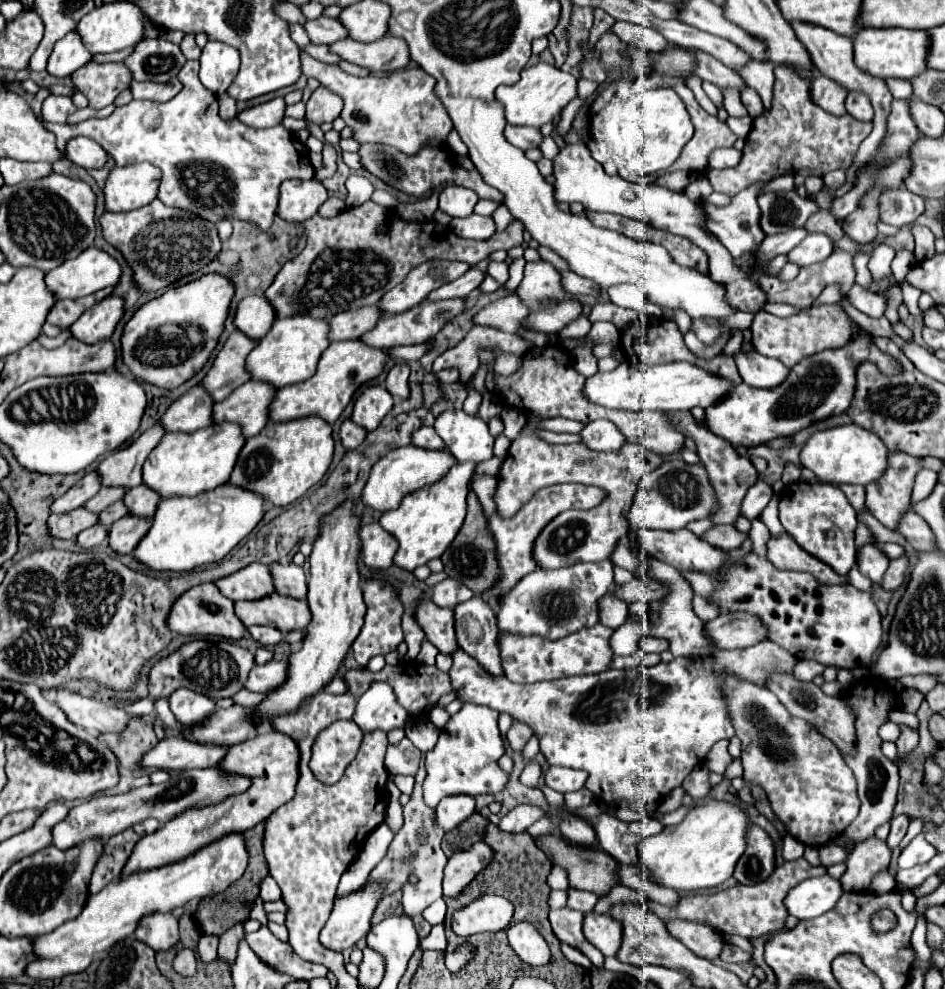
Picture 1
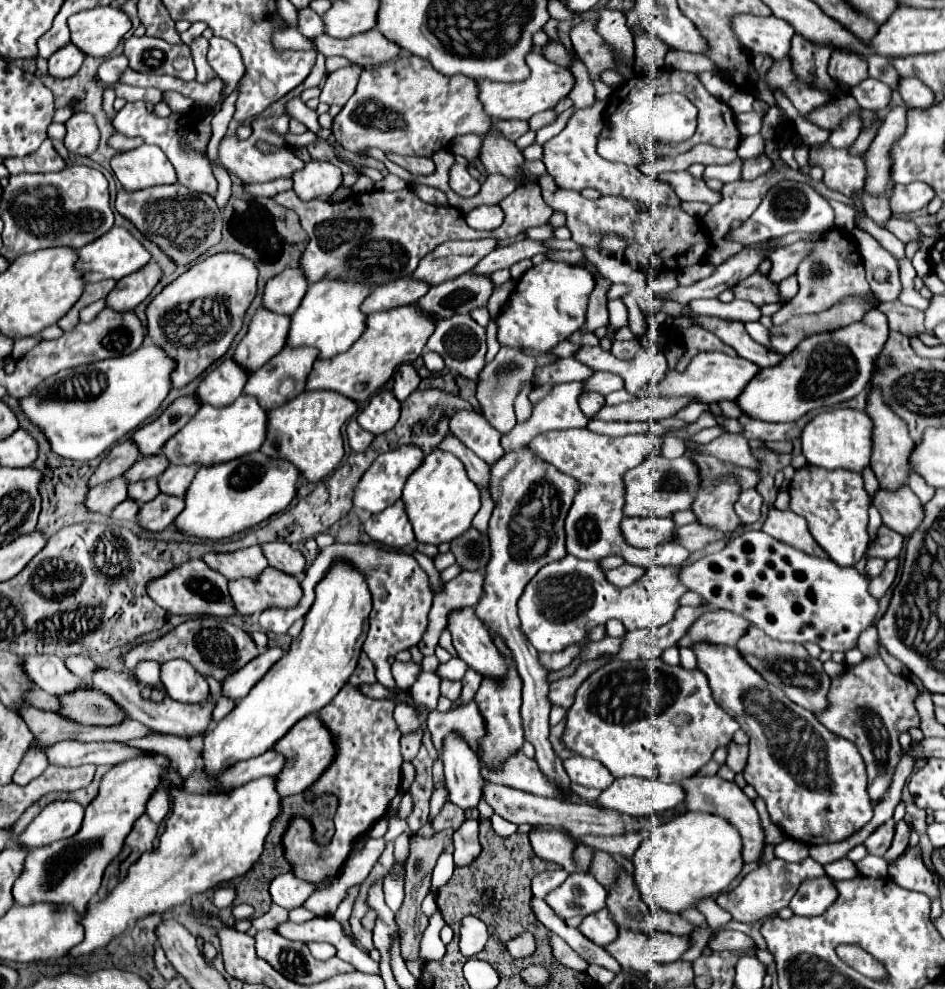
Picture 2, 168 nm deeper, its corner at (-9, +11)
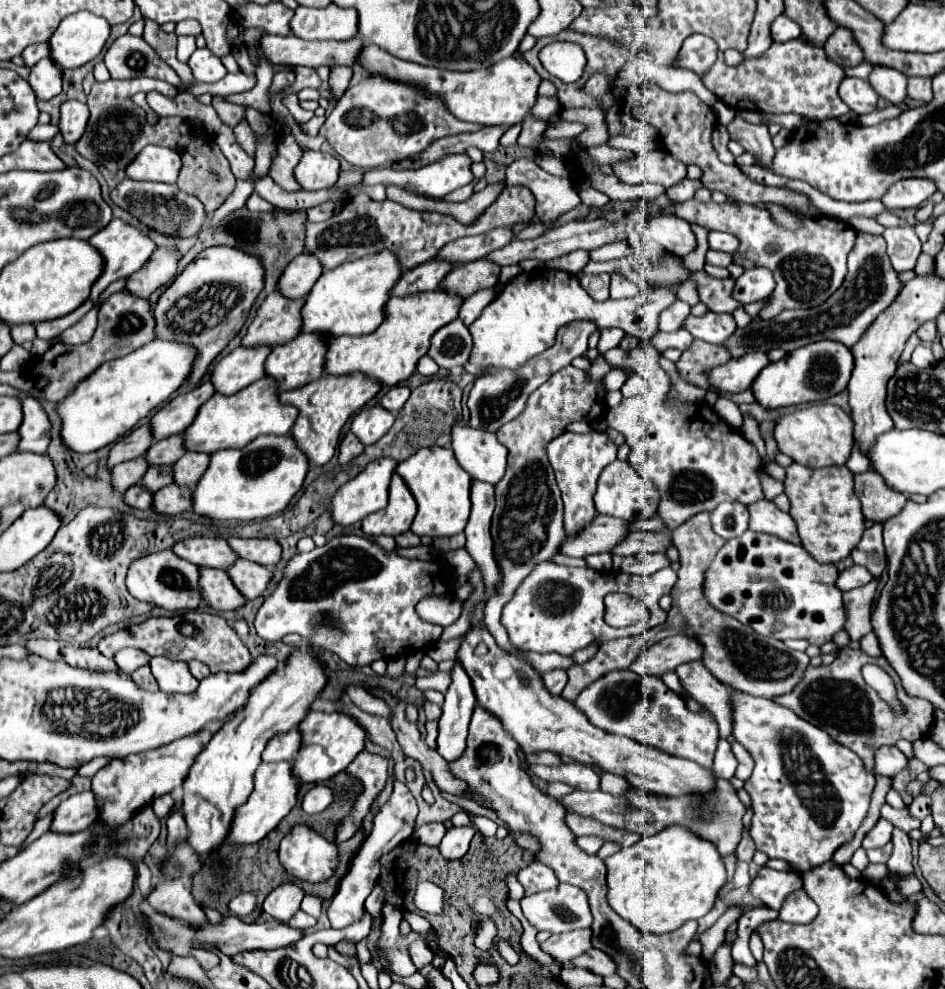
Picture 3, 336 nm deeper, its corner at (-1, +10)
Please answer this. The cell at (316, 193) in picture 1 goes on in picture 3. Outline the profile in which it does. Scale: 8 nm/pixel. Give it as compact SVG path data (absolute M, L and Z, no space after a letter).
M305 150L295 168L295 178L303 190L323 190L335 186L339 178L339 160L327 152Z

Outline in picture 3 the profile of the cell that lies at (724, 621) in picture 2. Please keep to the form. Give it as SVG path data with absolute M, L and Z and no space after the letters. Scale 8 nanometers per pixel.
M671 636L659 644L647 648L631 666L639 676L663 676L665 672L675 670L679 664L701 660L703 648L691 636Z

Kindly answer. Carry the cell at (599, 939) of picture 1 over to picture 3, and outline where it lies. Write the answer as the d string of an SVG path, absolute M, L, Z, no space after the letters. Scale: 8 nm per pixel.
M575 930L565 934L555 934L541 944L541 950L557 962L567 962L575 956L581 956L591 948L591 930Z

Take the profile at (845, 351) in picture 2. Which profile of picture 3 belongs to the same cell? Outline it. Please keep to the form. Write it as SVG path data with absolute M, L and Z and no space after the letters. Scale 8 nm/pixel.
M819 340L799 350L789 352L783 360L773 362L763 368L761 376L753 384L753 394L757 402L765 408L781 408L781 406L797 406L805 402L821 402L839 392L843 392L849 384L853 372L853 354L851 350L835 340Z

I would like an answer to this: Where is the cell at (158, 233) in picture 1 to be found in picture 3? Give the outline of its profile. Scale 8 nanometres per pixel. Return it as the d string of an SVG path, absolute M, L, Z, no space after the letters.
M125 178L113 192L111 192L111 200L121 206L123 210L127 210L129 214L133 214L137 220L141 220L145 226L163 232L163 234L171 234L171 236L193 236L197 234L203 224L205 224L205 208L203 204L187 194L181 192L175 184L159 184L159 182L137 182L131 178Z

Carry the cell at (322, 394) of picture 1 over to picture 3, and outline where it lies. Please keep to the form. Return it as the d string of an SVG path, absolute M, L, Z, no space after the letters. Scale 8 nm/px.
M443 288L417 292L403 298L393 296L385 306L383 324L371 332L371 336L339 336L339 340L331 340L325 370L329 374L349 374L359 370L379 380L383 386L405 382L413 376L419 358L429 352L431 336L457 318L461 304L461 296L447 294Z

